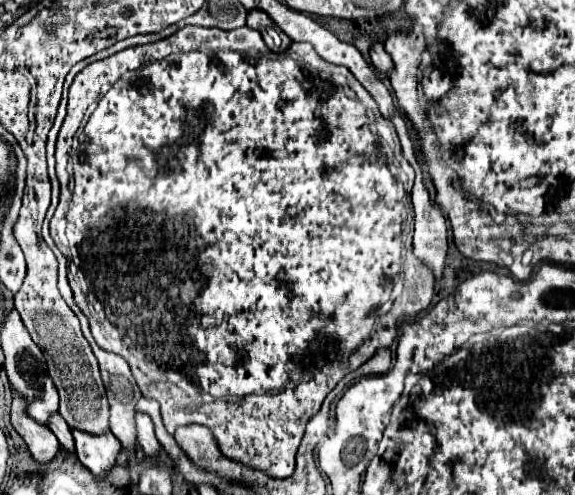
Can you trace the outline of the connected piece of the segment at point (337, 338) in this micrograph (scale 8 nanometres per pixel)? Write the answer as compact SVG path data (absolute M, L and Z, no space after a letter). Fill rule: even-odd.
M190 27L186 37L170 35L162 41L129 47L104 61L91 63L70 85L67 114L56 150L70 150L67 166L70 180L68 187L60 186L59 203L49 224L50 235L60 251L70 255L68 283L74 291L74 301L90 321L96 343L128 361L142 395L160 403L162 419L170 433L178 425L202 423L214 431L218 447L226 457L262 469L270 477L282 479L292 475L306 423L320 411L324 397L336 383L368 361L378 349L392 345L398 335L398 319L418 315L432 301L434 275L430 271L424 275L424 267L412 251L414 211L410 191L414 171L402 155L396 130L391 121L382 117L378 105L358 79L346 67L322 59L310 43L293 42L284 53L272 53L264 45L262 35L250 27L234 31Z

